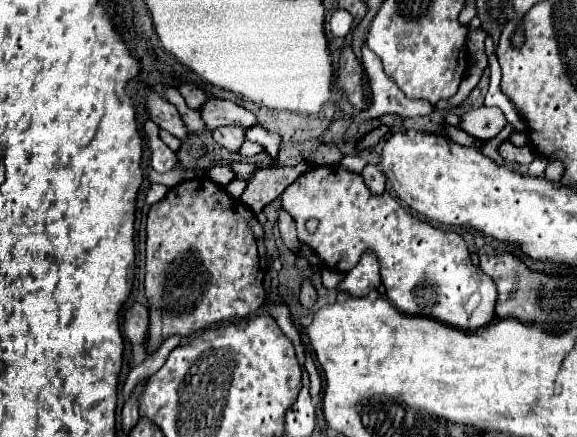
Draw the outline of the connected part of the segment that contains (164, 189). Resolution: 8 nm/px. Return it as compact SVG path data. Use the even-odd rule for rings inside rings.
M152 184L147 196L146 202L151 206L161 201L169 192L169 188L163 184Z

